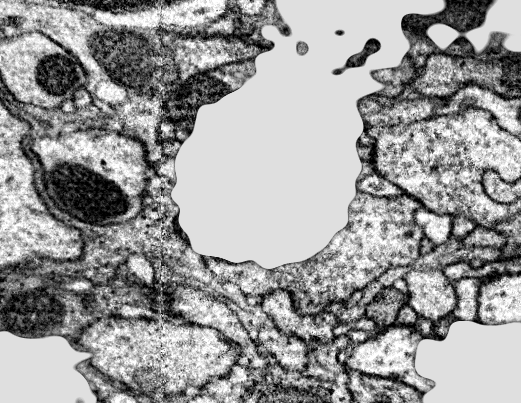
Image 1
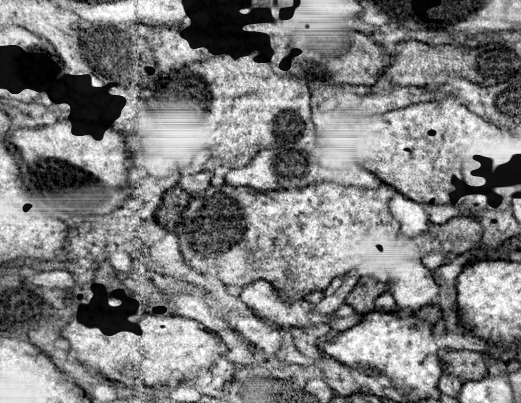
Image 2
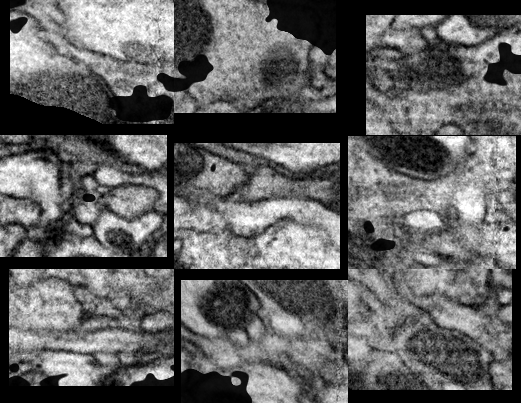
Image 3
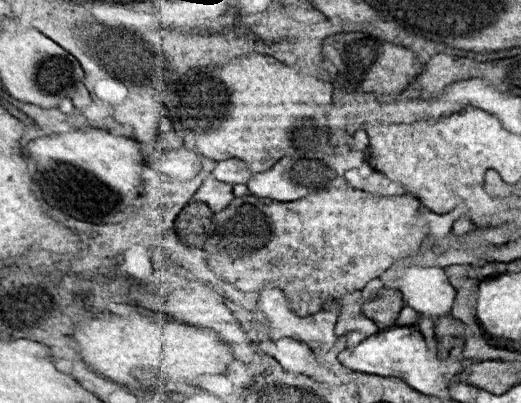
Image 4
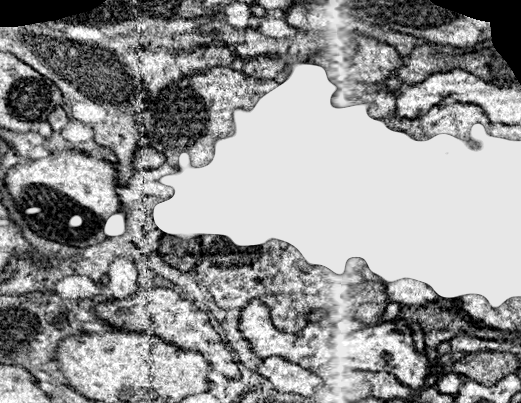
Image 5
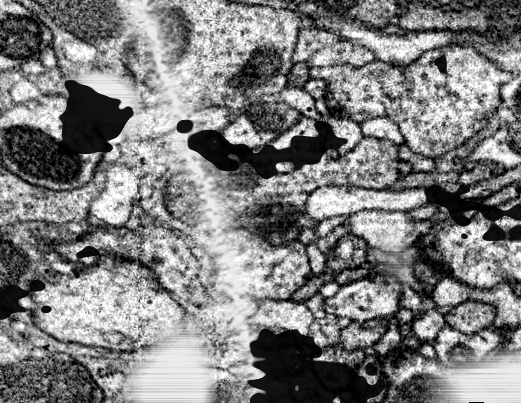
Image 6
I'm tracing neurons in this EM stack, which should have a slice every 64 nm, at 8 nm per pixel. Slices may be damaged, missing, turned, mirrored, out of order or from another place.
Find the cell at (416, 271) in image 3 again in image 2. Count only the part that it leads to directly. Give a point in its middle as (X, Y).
(262, 298)

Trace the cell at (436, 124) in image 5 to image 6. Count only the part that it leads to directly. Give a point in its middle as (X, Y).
(441, 102)

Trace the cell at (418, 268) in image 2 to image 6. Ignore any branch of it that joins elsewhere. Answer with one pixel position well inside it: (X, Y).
(392, 232)

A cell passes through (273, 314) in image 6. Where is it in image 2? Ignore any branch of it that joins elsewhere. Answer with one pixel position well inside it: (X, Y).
(255, 329)

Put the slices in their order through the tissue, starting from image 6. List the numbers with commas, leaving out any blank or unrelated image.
6, 3, 5, 4, 1, 2

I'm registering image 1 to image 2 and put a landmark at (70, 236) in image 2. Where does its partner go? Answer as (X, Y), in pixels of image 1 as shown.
(91, 245)

